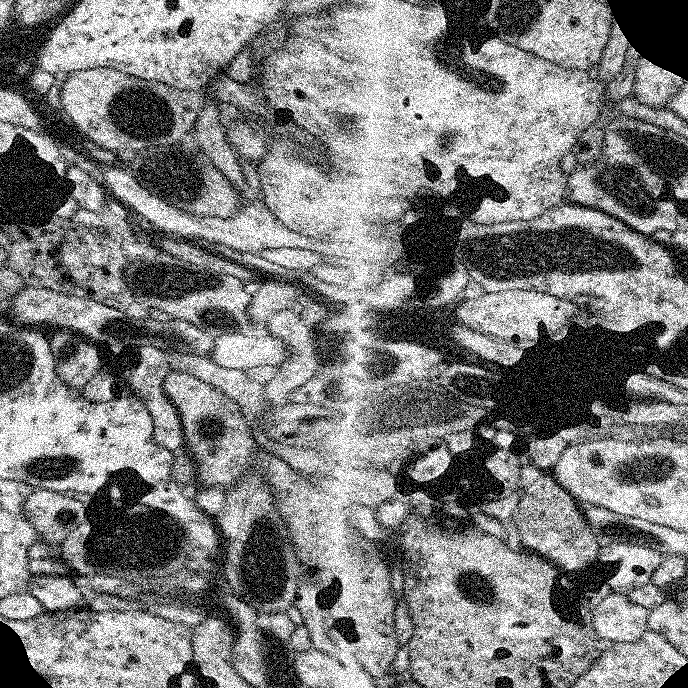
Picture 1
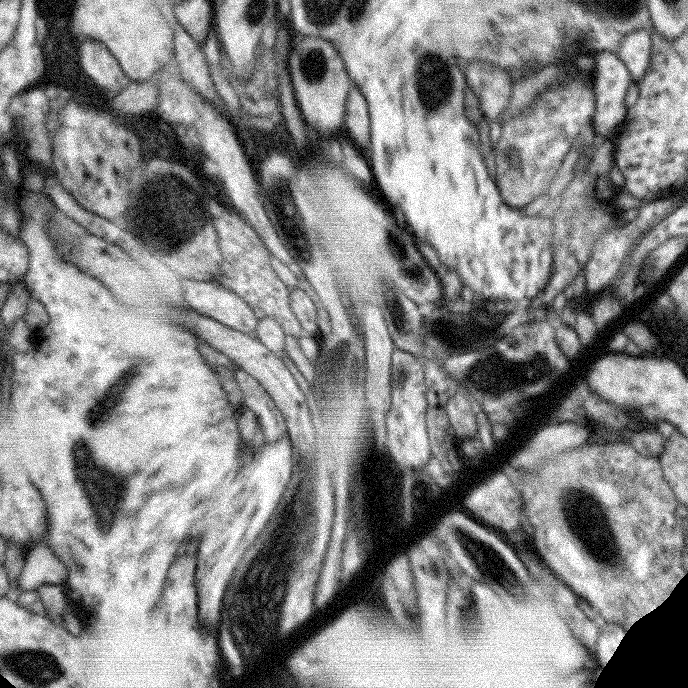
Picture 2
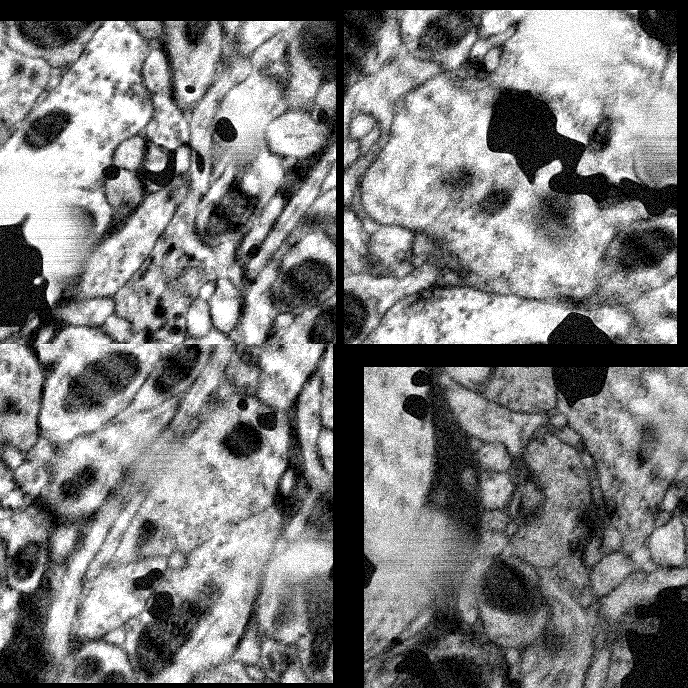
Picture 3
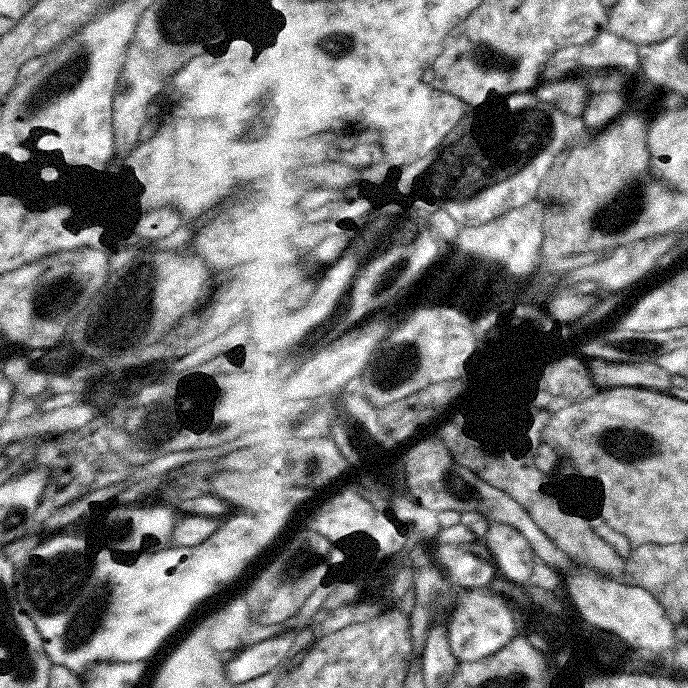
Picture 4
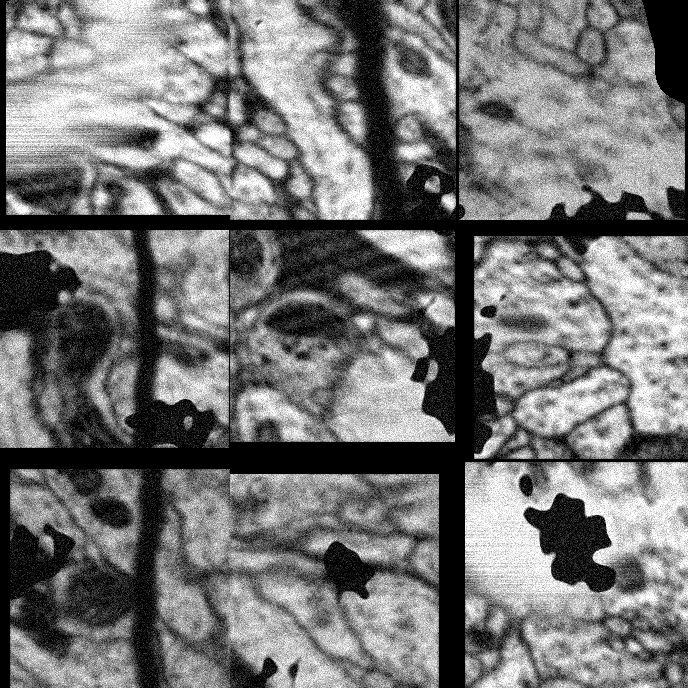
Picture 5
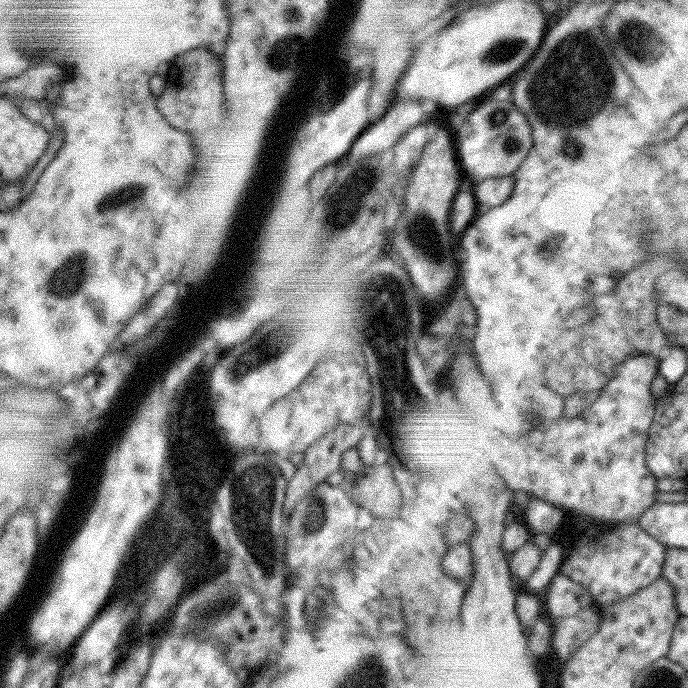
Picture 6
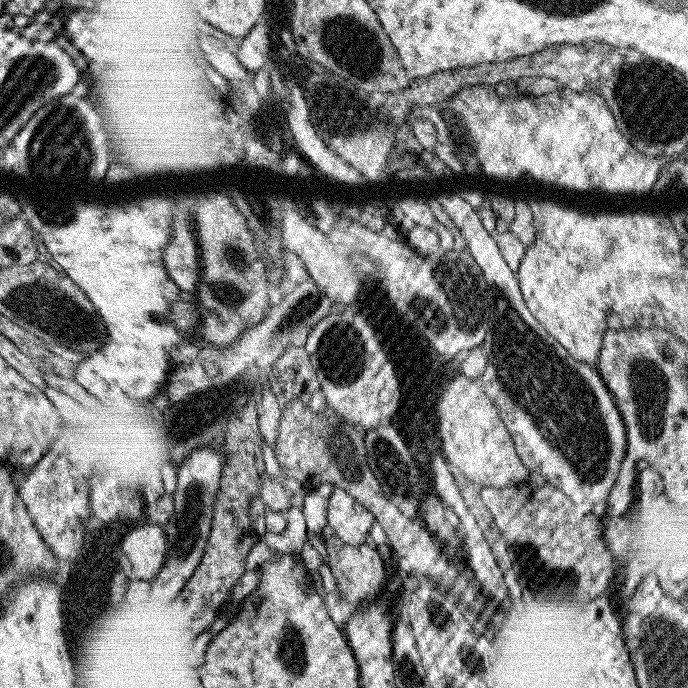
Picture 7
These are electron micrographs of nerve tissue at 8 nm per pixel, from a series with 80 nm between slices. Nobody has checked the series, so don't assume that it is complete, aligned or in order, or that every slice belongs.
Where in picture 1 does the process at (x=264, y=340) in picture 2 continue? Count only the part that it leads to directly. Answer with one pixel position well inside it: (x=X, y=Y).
(x=302, y=260)

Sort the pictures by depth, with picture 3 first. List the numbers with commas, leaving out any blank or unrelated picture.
3, 1, 7, 4, 2, 6, 5

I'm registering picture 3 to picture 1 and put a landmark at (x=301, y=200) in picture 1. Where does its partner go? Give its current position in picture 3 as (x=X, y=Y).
(x=402, y=183)

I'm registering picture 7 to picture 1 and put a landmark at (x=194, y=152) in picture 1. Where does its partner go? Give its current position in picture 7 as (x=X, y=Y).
(x=364, y=107)

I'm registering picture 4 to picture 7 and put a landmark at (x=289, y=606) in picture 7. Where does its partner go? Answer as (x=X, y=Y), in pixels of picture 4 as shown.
(x=569, y=433)

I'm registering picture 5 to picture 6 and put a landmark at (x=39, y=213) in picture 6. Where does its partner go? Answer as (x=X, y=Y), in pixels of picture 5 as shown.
(x=570, y=99)

